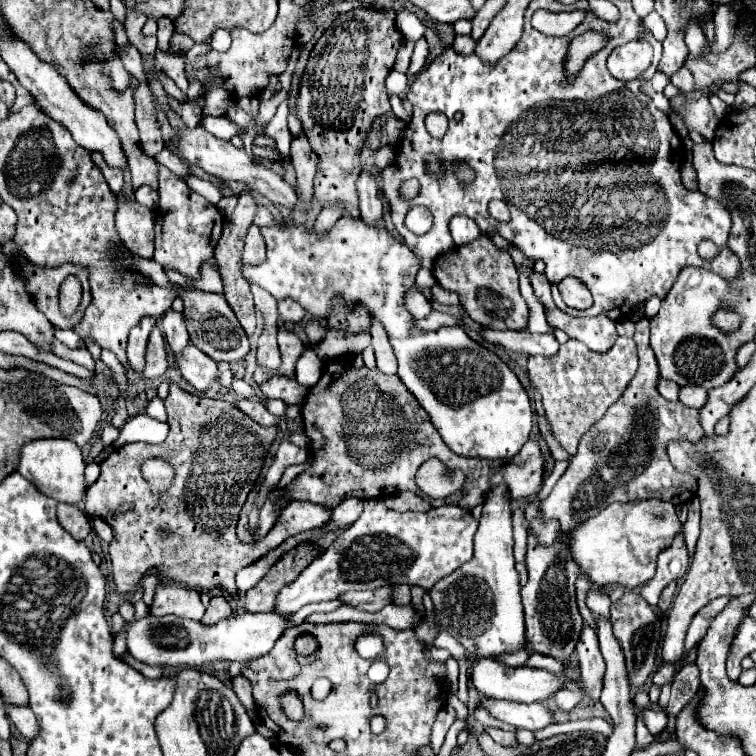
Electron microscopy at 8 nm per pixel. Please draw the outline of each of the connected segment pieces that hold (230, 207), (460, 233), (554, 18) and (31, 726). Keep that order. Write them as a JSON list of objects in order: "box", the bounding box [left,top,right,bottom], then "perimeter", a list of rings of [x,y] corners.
[{"box":[217,193,240,217],"perimeter":[[[235,193],[234,196],[232,197],[224,197],[220,200],[220,202],[218,203],[217,207],[222,211],[222,213],[224,214],[225,217],[228,217],[232,214],[232,212],[234,211],[240,194],[239,193]]]},{"box":[450,216,480,244],"perimeter":[[[456,216],[450,220],[450,232],[454,238],[454,244],[468,244],[472,240],[476,240],[476,236],[480,236],[480,230],[476,228],[476,222],[472,222],[466,216]]]},{"box":[532,9,586,36],"perimeter":[[[539,9],[532,16],[532,26],[548,36],[566,36],[570,34],[584,18],[586,10],[572,10],[572,12],[548,12],[548,10]]]},{"box":[4,698,38,740],"perimeter":[[[4,698],[4,710],[6,710],[6,716],[8,720],[18,728],[18,732],[26,738],[26,740],[32,740],[36,734],[38,734],[38,724],[36,724],[36,716],[34,712],[28,708],[28,706],[16,706],[16,704],[8,704]]]}]

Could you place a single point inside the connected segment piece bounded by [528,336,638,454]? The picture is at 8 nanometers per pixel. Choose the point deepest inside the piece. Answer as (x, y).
(577, 385)

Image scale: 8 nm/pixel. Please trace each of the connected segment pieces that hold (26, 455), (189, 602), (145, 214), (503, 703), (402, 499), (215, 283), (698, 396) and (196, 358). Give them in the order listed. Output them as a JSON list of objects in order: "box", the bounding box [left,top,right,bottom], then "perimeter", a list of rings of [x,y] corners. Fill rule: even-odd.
[{"box":[18,438,86,504],"perimeter":[[[48,438],[48,440],[32,440],[30,444],[24,444],[20,450],[20,462],[18,472],[28,478],[44,496],[50,496],[64,504],[76,504],[82,500],[82,494],[86,490],[84,482],[84,468],[86,462],[82,458],[80,446],[72,444],[72,440],[66,438]]]},{"box":[150,582,204,620],"perimeter":[[[162,582],[158,584],[154,592],[150,614],[154,616],[176,614],[176,616],[190,618],[190,620],[202,620],[204,606],[200,602],[200,592],[192,588],[182,588],[182,586],[172,586],[168,582]]]},{"box":[116,198,154,256],"perimeter":[[[122,198],[116,210],[116,230],[122,244],[136,256],[154,254],[154,212],[134,198]]]},{"box":[480,698,554,730],"perimeter":[[[480,698],[480,708],[486,708],[494,718],[512,724],[514,728],[528,728],[528,730],[542,730],[554,722],[552,712],[536,702],[536,704],[520,704],[510,700],[496,700],[496,698]]]},{"box":[386,492,430,512],"perimeter":[[[400,492],[398,496],[392,496],[390,500],[386,500],[386,506],[388,508],[394,508],[398,512],[408,512],[408,510],[414,510],[414,512],[424,512],[430,508],[430,502],[414,492]]]},{"box":[194,266,224,292],"perimeter":[[[210,266],[202,270],[202,276],[198,280],[194,280],[194,286],[200,290],[208,290],[208,292],[224,292],[224,284],[222,284],[220,276]]]},{"box":[680,384,708,408],"perimeter":[[[688,384],[688,388],[680,388],[680,402],[690,408],[702,408],[704,400],[708,400],[708,390],[696,384]]]},{"box":[176,344,218,390],"perimeter":[[[190,344],[176,360],[184,380],[188,380],[196,390],[208,390],[214,384],[218,364],[194,344]]]}]

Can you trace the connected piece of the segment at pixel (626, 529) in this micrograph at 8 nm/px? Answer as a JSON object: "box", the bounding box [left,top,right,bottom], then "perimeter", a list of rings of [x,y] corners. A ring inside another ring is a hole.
{"box":[526,500,682,588],"perimeter":[[[638,500],[626,504],[610,504],[600,514],[580,522],[570,532],[564,532],[558,520],[544,522],[540,518],[532,518],[526,524],[526,530],[534,534],[536,540],[540,540],[540,544],[544,546],[564,542],[570,550],[572,560],[576,560],[582,574],[594,584],[624,584],[628,588],[636,588],[646,584],[654,576],[656,556],[672,544],[674,536],[682,530],[682,524],[672,502]]]}

